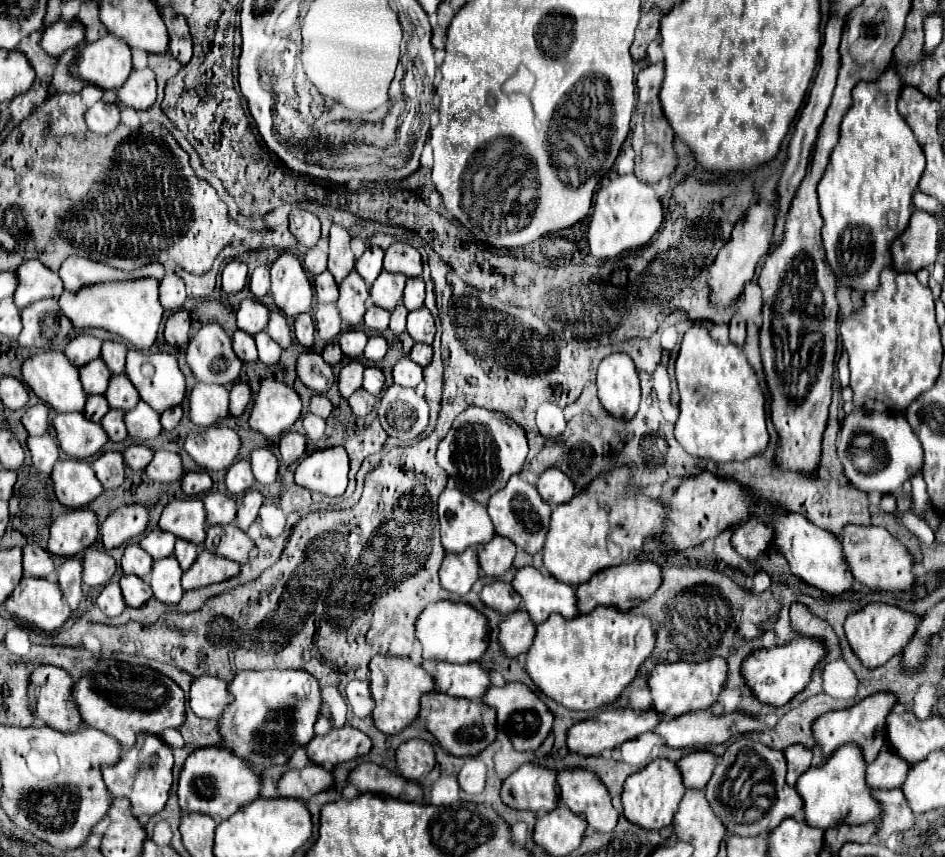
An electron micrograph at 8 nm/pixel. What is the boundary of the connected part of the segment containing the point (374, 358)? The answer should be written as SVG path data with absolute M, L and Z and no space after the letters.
M373 335L369 337L367 341L367 347L363 351L363 357L369 361L369 363L377 363L385 357L387 353L387 341L381 337L381 335Z

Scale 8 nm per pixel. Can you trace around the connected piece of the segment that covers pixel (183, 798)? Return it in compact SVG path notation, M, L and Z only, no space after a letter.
M203 747L203 751L195 751L195 755L189 755L181 775L179 775L179 805L183 813L201 813L213 817L217 823L231 817L239 807L251 803L257 799L261 789L261 779L257 773L253 773L243 759L235 759L227 749L219 747Z

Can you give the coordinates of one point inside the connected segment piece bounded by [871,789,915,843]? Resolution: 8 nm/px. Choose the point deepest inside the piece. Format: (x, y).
(895, 817)

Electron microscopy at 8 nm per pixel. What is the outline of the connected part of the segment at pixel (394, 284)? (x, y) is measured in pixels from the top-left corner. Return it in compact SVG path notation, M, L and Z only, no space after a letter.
M381 271L381 275L375 279L375 283L369 289L373 305L393 311L395 305L401 303L401 299L403 299L403 283L405 281L407 281L405 275Z

